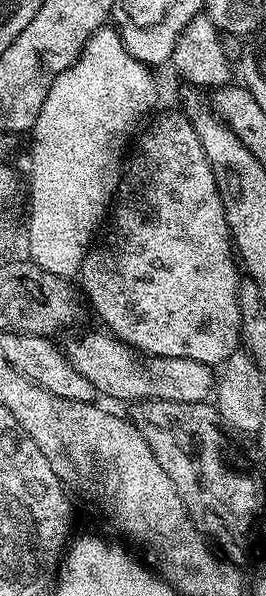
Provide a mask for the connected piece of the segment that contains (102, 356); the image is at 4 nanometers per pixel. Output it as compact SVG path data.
M106 331L83 332L80 336L71 336L65 343L67 360L89 382L93 382L96 393L100 397L108 396L111 400L127 400L136 402L142 400L172 400L173 402L197 403L206 401L212 395L213 385L217 379L212 365L202 364L193 358L169 358L168 356L147 356L140 358L118 336L112 336Z

